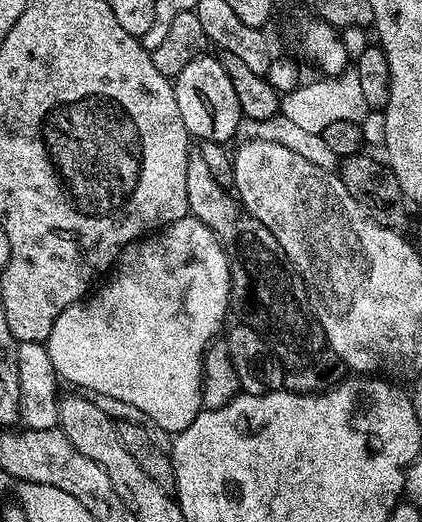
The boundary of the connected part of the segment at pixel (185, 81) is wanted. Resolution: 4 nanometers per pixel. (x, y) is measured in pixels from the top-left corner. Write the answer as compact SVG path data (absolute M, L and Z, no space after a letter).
M209 55L195 58L191 66L186 66L176 76L173 85L175 102L179 102L179 118L183 118L183 126L187 126L190 137L225 144L233 135L238 135L243 117L239 98L235 98L235 90L231 87L231 78L227 78L227 70L223 70L216 55Z

